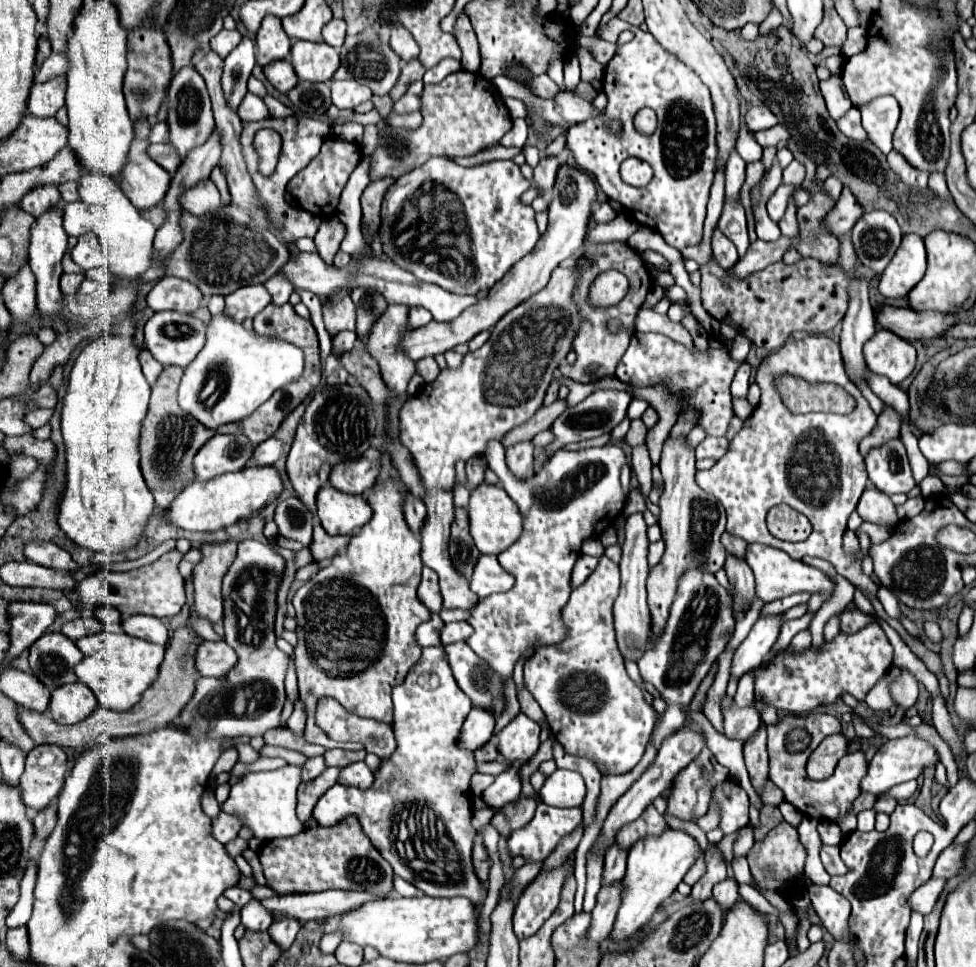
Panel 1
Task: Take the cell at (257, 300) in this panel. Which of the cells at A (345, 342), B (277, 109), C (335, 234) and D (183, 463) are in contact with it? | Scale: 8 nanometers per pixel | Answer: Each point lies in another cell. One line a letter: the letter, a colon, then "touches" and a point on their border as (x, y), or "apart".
A: apart
B: apart
C: apart
D: apart

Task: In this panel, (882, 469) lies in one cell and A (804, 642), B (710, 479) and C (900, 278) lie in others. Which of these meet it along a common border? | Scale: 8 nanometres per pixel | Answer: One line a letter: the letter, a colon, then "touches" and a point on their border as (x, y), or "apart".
A: apart
B: touches (866, 471)
C: apart

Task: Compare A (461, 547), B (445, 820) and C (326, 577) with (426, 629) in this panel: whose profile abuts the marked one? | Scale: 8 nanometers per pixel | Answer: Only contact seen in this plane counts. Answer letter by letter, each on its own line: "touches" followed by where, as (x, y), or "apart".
A: apart
B: touches (431, 645)
C: touches (416, 629)

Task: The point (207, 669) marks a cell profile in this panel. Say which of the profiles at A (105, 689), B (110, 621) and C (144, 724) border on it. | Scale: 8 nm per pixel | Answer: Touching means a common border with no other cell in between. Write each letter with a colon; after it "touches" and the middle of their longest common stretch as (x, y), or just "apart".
A: apart
B: apart
C: touches (195, 659)

